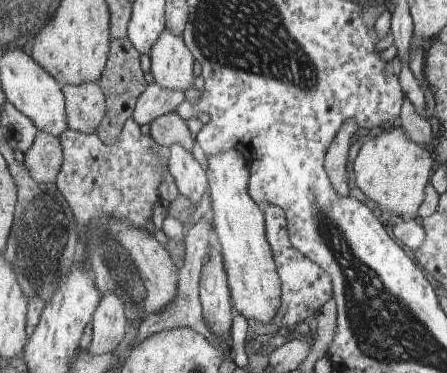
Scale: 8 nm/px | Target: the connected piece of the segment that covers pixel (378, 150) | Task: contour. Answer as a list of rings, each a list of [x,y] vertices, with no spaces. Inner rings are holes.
[[[403,127],[383,130],[362,143],[352,164],[355,185],[378,205],[377,215],[402,215],[403,219],[415,219],[417,207],[423,199],[423,187],[431,173],[431,153],[407,136]]]

